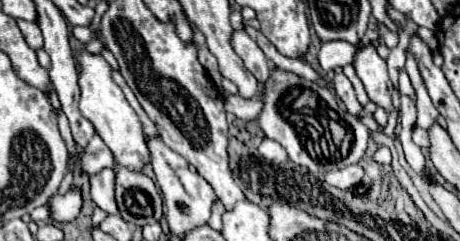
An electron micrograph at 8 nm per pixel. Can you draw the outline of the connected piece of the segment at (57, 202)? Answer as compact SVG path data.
M69 187L69 191L65 195L55 193L53 197L49 197L49 201L45 205L49 207L49 215L51 215L53 223L71 223L79 217L81 207L83 207L81 189Z

